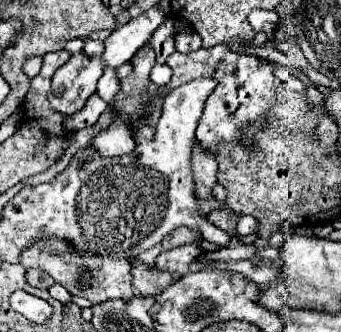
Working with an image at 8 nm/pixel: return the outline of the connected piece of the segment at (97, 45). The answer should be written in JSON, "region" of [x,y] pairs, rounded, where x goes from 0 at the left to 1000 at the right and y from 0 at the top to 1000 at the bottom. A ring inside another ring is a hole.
{"region":[[[264,114],[246,120],[246,163],[282,175],[282,169],[293,169],[299,157],[305,157],[305,133],[299,133],[293,120],[264,120]]]}

